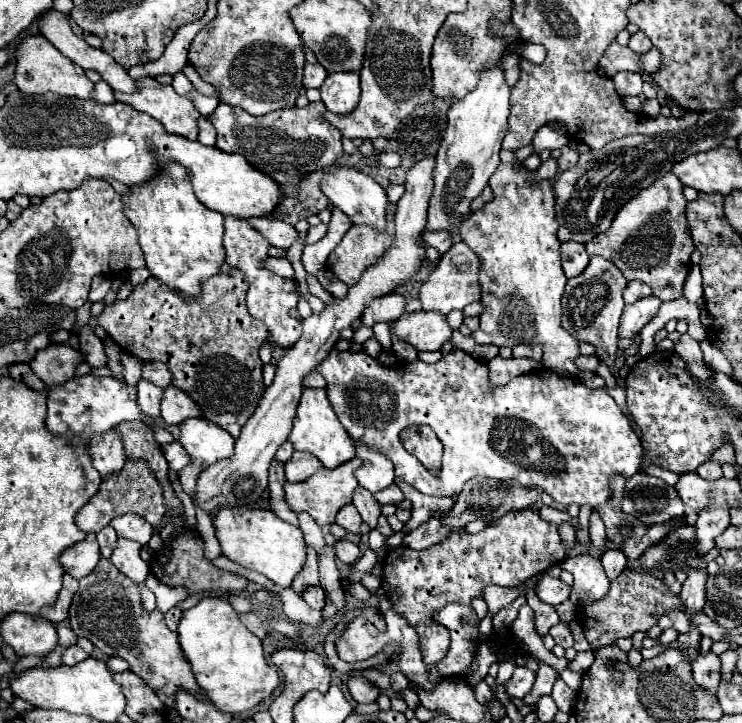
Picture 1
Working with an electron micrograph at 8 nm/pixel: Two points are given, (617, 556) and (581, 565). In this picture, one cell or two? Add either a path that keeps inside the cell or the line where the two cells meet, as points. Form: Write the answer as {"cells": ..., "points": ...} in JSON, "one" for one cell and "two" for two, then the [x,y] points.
{"cells":"two","points":[[600,558],[605,574],[609,577],[609,580],[611,581]]}

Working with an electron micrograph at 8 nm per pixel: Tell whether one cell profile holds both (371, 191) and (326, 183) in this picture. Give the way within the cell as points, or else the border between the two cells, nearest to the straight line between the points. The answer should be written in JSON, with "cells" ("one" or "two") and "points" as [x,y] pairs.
{"cells":"one","points":[[349,191]]}

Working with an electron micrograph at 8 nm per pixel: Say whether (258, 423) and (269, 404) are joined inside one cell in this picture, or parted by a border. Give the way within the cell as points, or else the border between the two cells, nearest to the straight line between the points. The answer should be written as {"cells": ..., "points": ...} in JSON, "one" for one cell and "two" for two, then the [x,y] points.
{"cells":"one","points":[[261,413]]}

